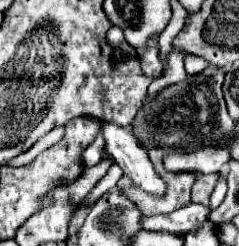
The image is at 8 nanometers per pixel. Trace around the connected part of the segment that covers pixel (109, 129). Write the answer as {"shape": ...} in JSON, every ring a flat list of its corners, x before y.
{"shape":[[103,121,101,133,105,139,105,151,123,169,127,179,131,179,137,187,145,189,151,195,159,197,165,193,165,183,155,173,153,163,147,157,147,151,137,143,137,139,125,127]]}

